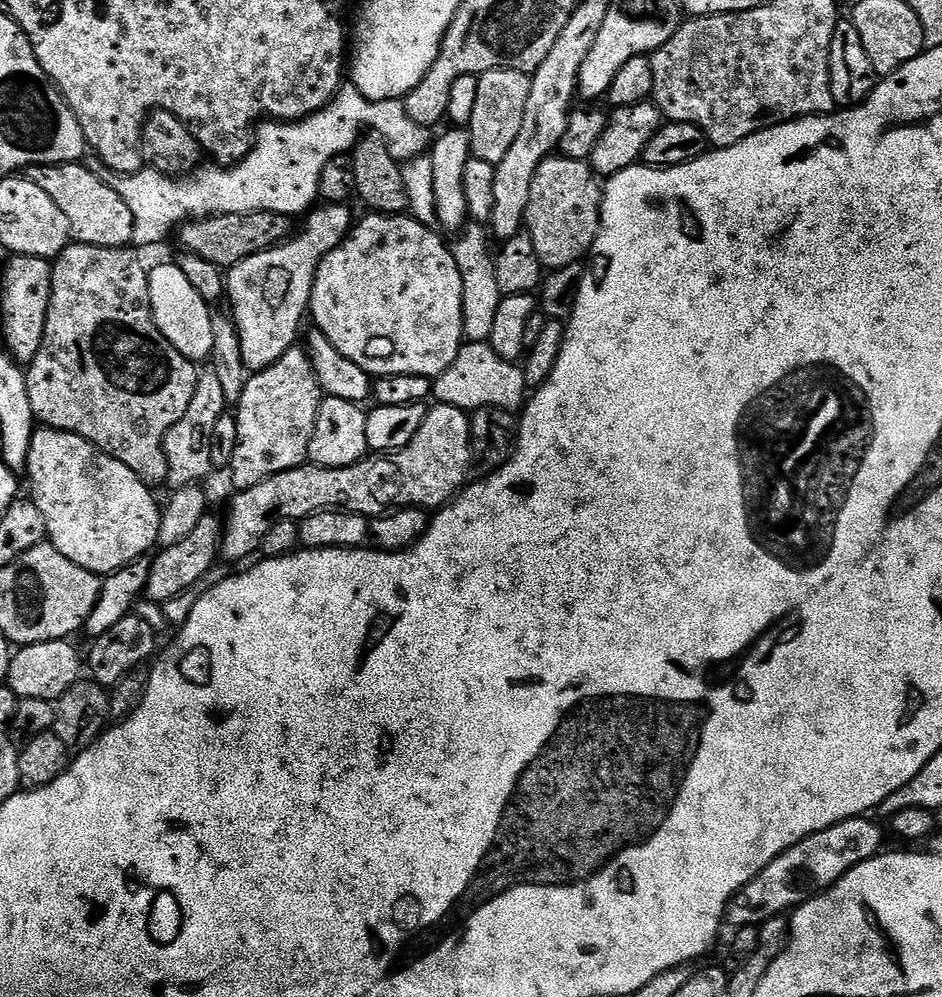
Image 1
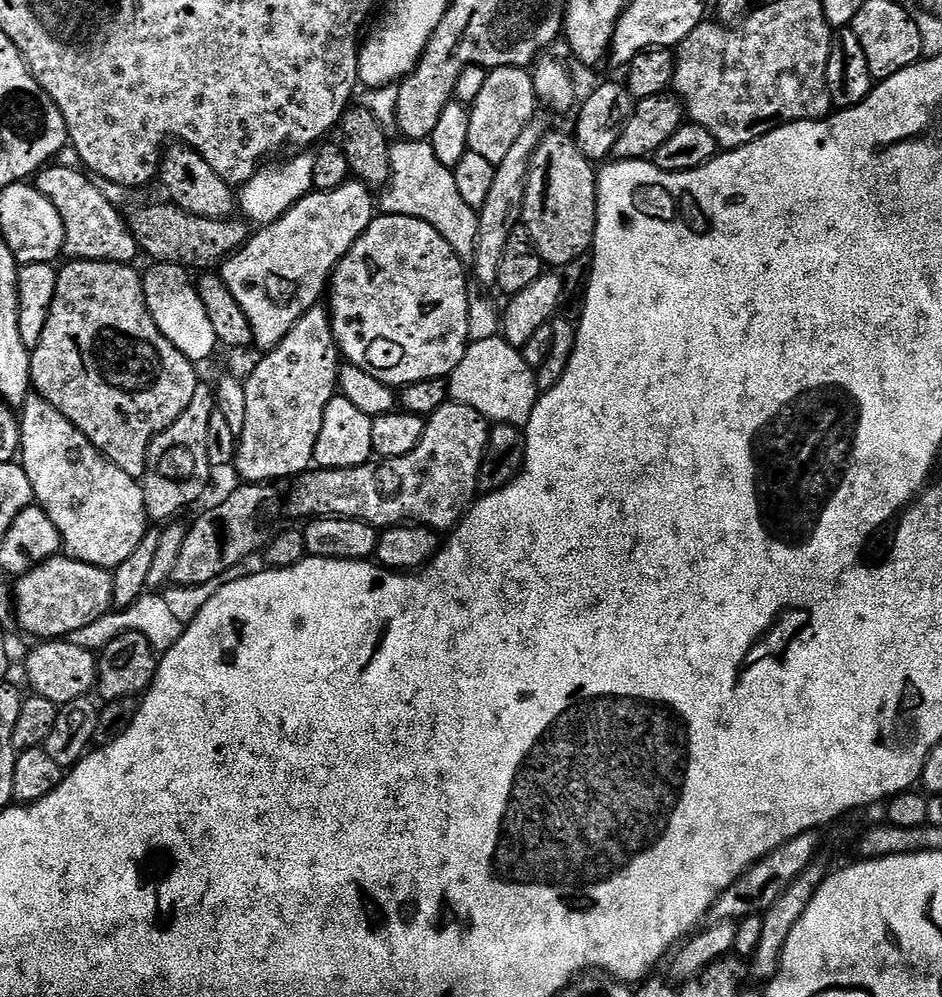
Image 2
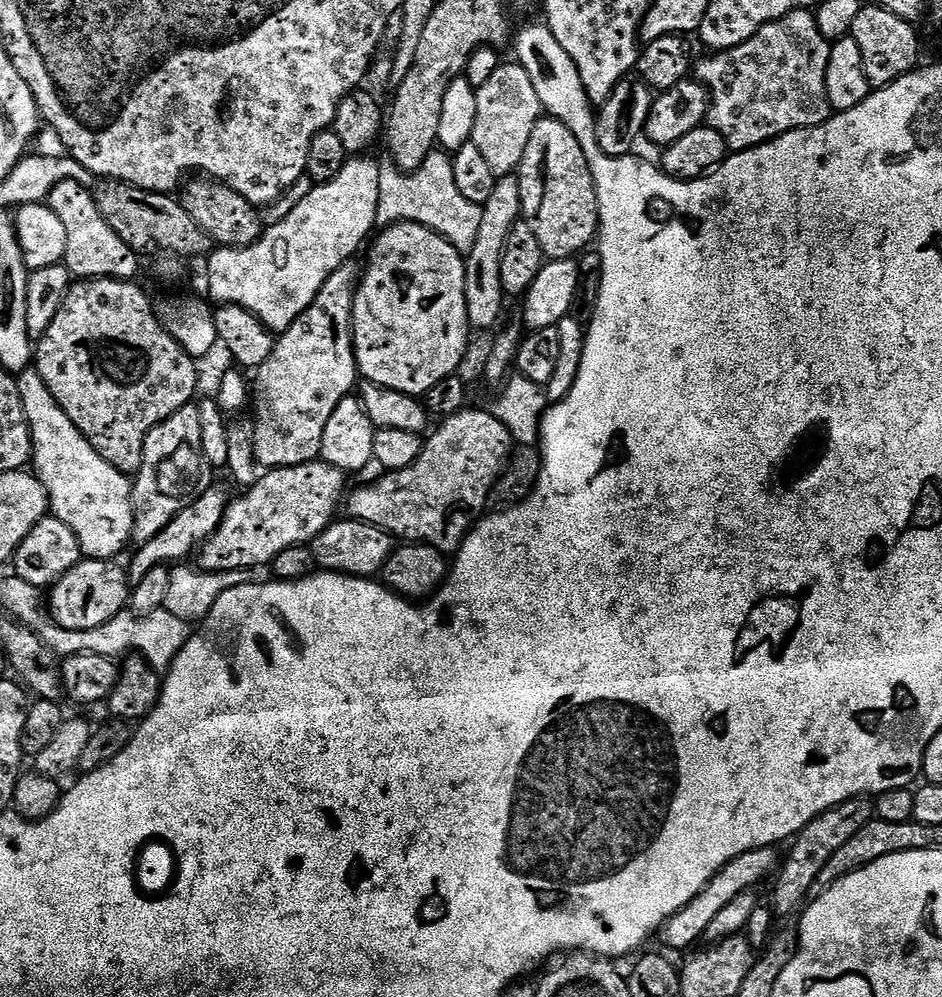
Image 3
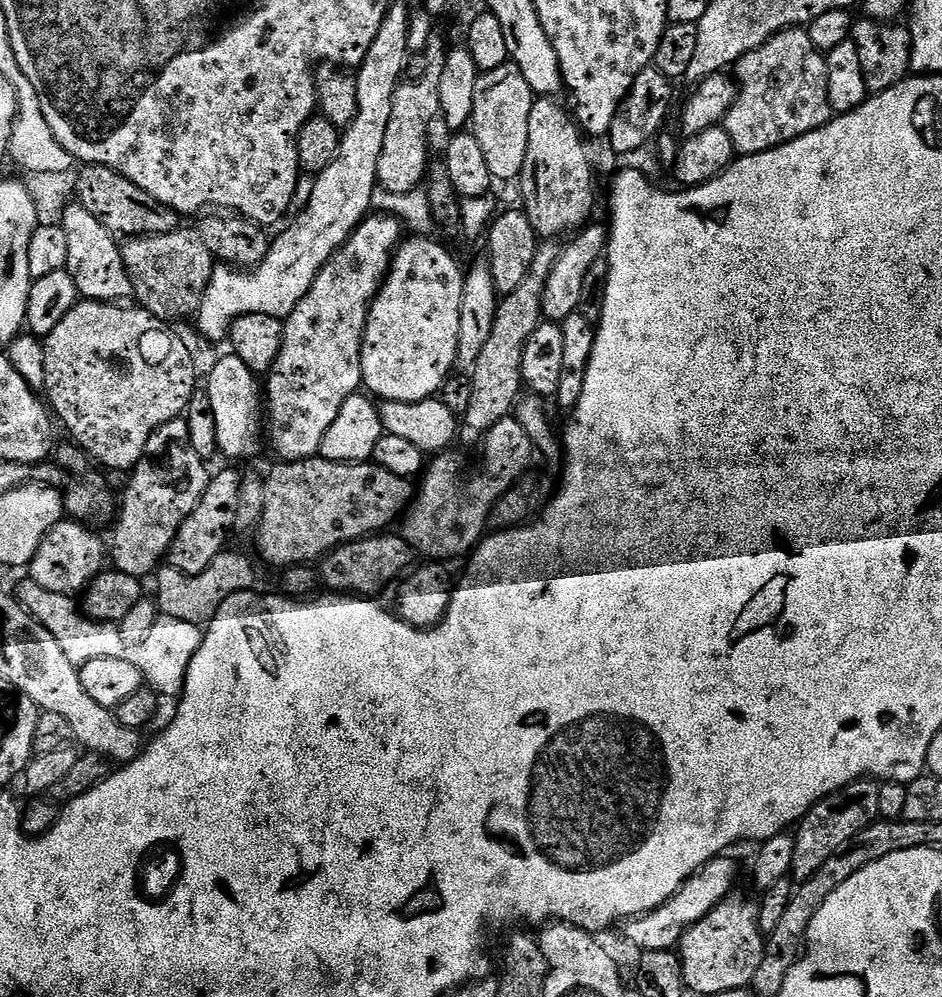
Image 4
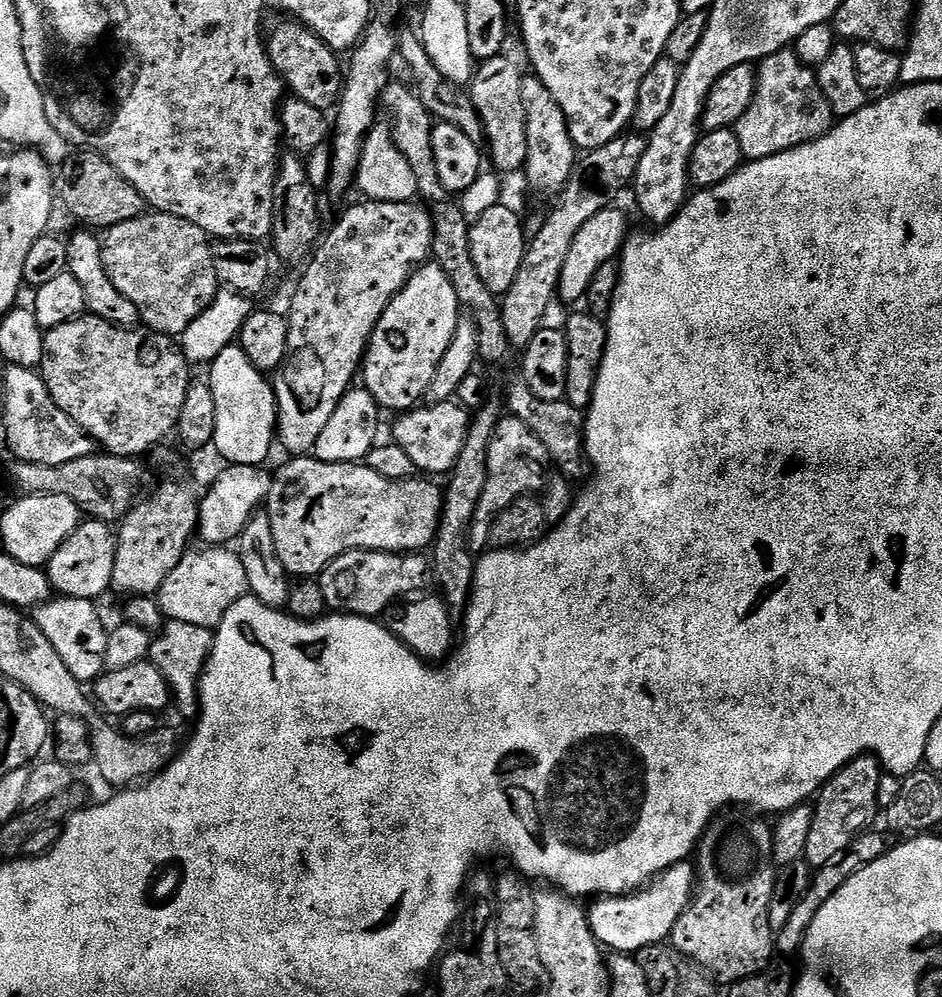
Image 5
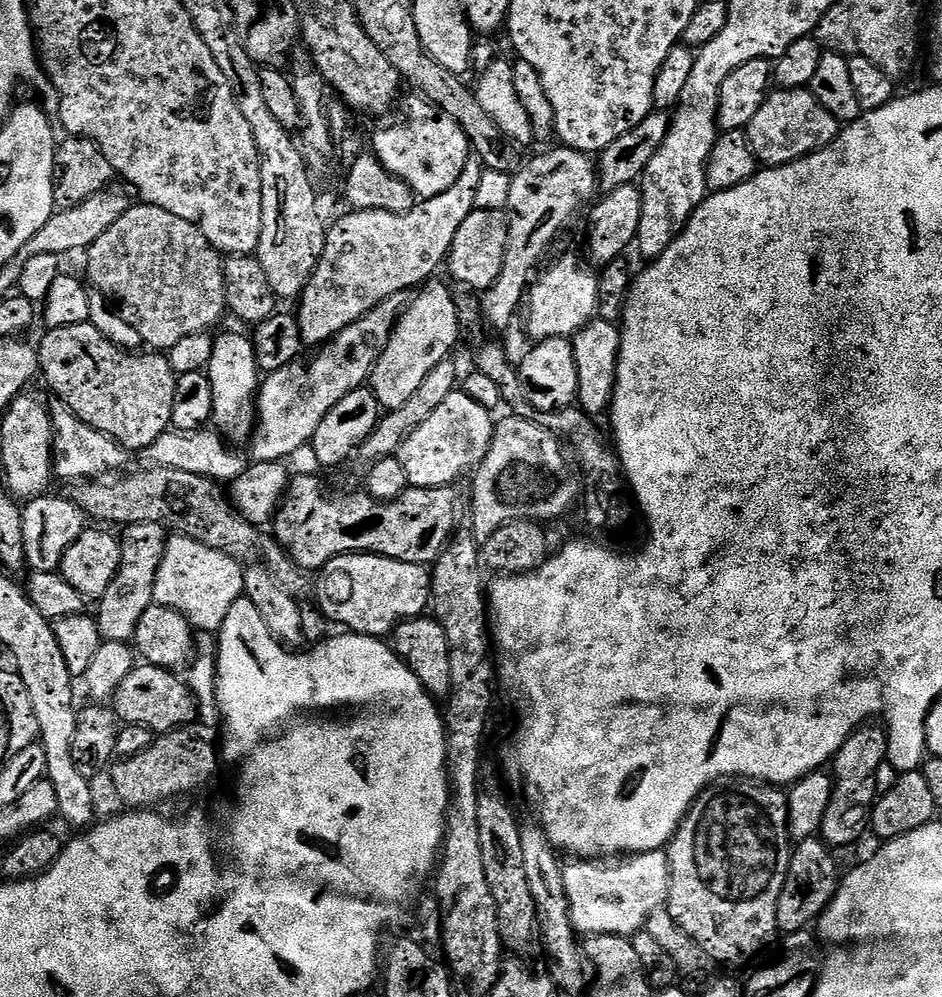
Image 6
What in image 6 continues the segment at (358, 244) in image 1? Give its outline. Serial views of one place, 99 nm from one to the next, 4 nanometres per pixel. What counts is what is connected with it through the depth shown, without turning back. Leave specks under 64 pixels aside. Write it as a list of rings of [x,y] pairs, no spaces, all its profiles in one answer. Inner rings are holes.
[[[429,283],[419,293],[421,296],[417,300],[415,297],[409,303],[408,309],[396,323],[396,329],[392,331],[382,358],[376,360],[376,367],[370,377],[370,387],[381,409],[391,410],[406,406],[406,402],[410,402],[410,398],[418,391],[418,386],[426,382],[428,375],[453,355],[452,347],[455,346],[456,339],[461,339],[456,296],[446,285],[436,283]]]

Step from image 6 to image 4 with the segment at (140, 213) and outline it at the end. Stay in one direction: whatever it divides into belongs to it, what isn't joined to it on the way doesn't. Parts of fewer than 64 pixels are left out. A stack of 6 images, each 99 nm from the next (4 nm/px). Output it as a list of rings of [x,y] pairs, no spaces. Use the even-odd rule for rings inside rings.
[[[181,226],[174,232],[157,236],[137,236],[123,245],[124,268],[130,274],[132,294],[135,303],[145,308],[152,316],[165,322],[184,320],[195,317],[202,306],[202,298],[206,294],[206,286],[212,277],[214,261],[210,250],[206,250],[206,242],[202,242],[199,231],[192,232],[187,226]]]

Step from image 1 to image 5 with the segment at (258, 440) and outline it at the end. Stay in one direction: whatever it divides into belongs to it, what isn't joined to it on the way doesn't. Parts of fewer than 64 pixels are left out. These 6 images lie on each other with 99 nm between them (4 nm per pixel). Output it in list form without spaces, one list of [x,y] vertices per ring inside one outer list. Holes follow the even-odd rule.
[[[367,198],[359,201],[353,208],[348,208],[344,212],[344,217],[333,226],[327,229],[326,235],[319,241],[318,247],[313,251],[310,259],[303,265],[304,277],[300,280],[300,285],[296,288],[296,297],[292,300],[292,312],[288,316],[288,359],[284,361],[282,367],[275,373],[274,387],[276,394],[276,426],[278,429],[278,444],[286,451],[292,452],[293,457],[309,455],[315,449],[318,437],[322,435],[322,429],[326,427],[326,422],[330,422],[330,417],[334,415],[334,410],[338,402],[353,387],[358,373],[362,368],[364,353],[368,350],[368,341],[372,339],[372,331],[378,326],[386,306],[397,296],[406,286],[406,282],[412,273],[425,263],[432,256],[432,214],[423,203],[420,202],[378,202]]]

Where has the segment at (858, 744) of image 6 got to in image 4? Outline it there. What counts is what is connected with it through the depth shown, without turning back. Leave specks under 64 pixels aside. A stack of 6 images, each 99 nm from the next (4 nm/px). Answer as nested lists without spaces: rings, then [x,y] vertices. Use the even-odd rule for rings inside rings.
[[[865,778],[855,784],[848,785],[842,792],[830,796],[826,800],[815,804],[811,812],[800,821],[795,829],[796,845],[794,846],[794,862],[791,875],[797,876],[797,881],[803,882],[814,878],[832,856],[843,852],[857,836],[872,824],[880,820],[878,810],[878,794],[880,784]]]

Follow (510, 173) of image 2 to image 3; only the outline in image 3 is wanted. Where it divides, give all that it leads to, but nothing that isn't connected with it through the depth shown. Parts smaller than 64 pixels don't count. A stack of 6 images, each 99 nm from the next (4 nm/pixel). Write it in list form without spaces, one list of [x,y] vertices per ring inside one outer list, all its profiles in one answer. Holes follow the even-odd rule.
[[[515,175],[499,177],[490,198],[486,198],[484,205],[481,205],[481,228],[464,262],[468,323],[475,331],[490,329],[497,322],[502,304],[506,301],[506,293],[502,286],[501,258],[510,230],[521,219],[521,206],[520,181]]]

